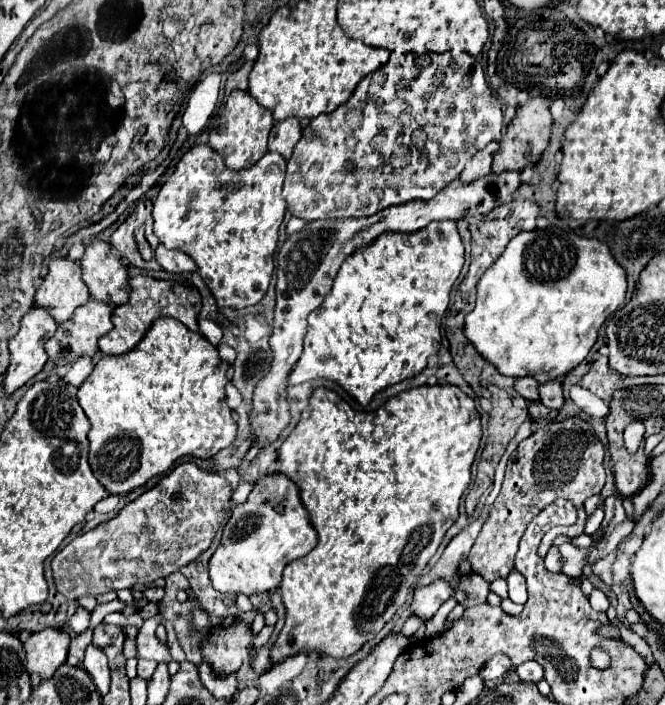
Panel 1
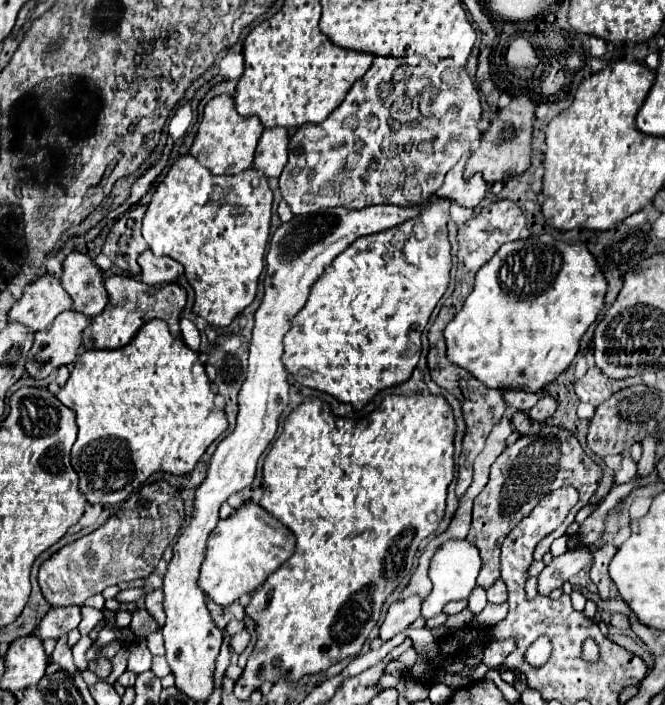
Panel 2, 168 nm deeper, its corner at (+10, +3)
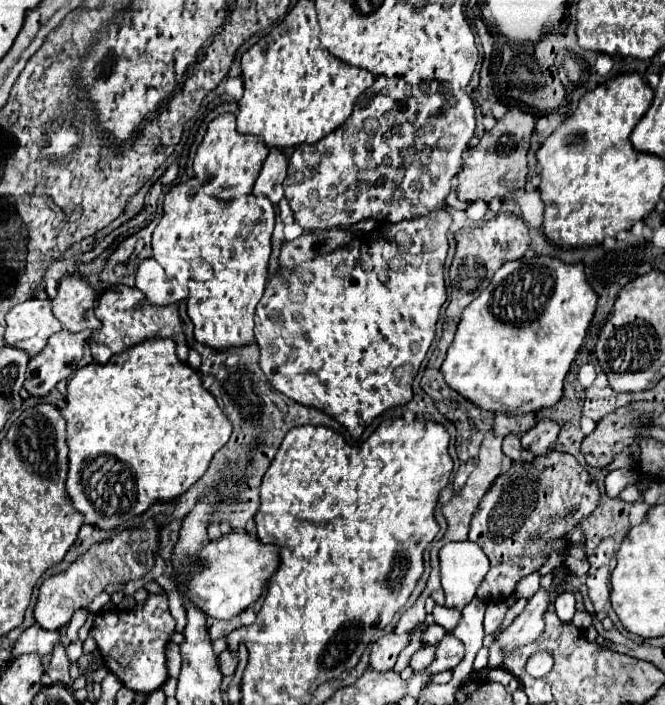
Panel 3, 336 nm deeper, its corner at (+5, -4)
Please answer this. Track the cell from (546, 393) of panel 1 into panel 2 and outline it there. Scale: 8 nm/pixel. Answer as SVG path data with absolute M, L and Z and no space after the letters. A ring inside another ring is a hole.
M541 394L541 400L529 410L529 418L531 422L547 422L553 414L555 414L555 408L557 408L557 402L547 396L547 394Z

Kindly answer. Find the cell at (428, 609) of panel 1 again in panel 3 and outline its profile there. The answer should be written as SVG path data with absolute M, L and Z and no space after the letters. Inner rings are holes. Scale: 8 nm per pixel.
M390 631L386 635L382 635L376 643L378 647L372 647L372 653L370 653L370 665L378 671L386 671L386 669L392 669L394 663L396 663L396 657L398 653L408 645L410 641L410 633L404 633L404 635L398 635L396 631Z

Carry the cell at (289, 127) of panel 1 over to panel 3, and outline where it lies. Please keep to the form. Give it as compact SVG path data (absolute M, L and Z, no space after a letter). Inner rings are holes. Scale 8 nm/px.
M270 147L270 153L262 165L262 171L254 183L254 195L266 195L274 205L284 197L282 181L286 179L288 171L288 157L282 149Z

